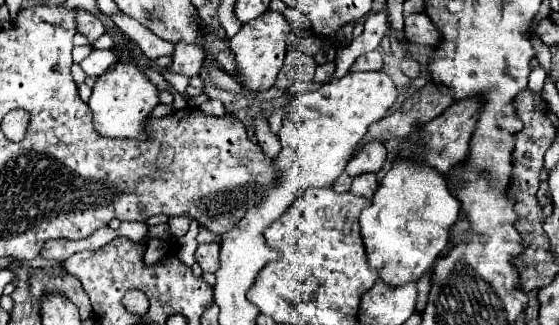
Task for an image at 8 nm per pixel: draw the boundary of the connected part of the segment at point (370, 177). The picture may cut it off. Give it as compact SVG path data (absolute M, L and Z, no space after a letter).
M364 173L364 175L354 177L350 191L354 195L362 195L362 197L370 199L374 195L374 191L376 191L376 175L374 173Z

